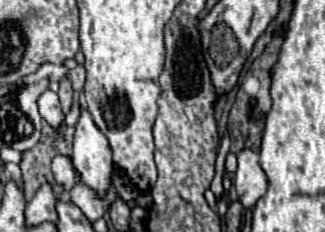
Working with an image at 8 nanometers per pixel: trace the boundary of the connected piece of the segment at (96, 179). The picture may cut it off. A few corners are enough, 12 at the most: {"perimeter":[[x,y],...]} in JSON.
{"perimeter":[[81,110],[73,168],[103,198],[113,160],[105,134]]}

